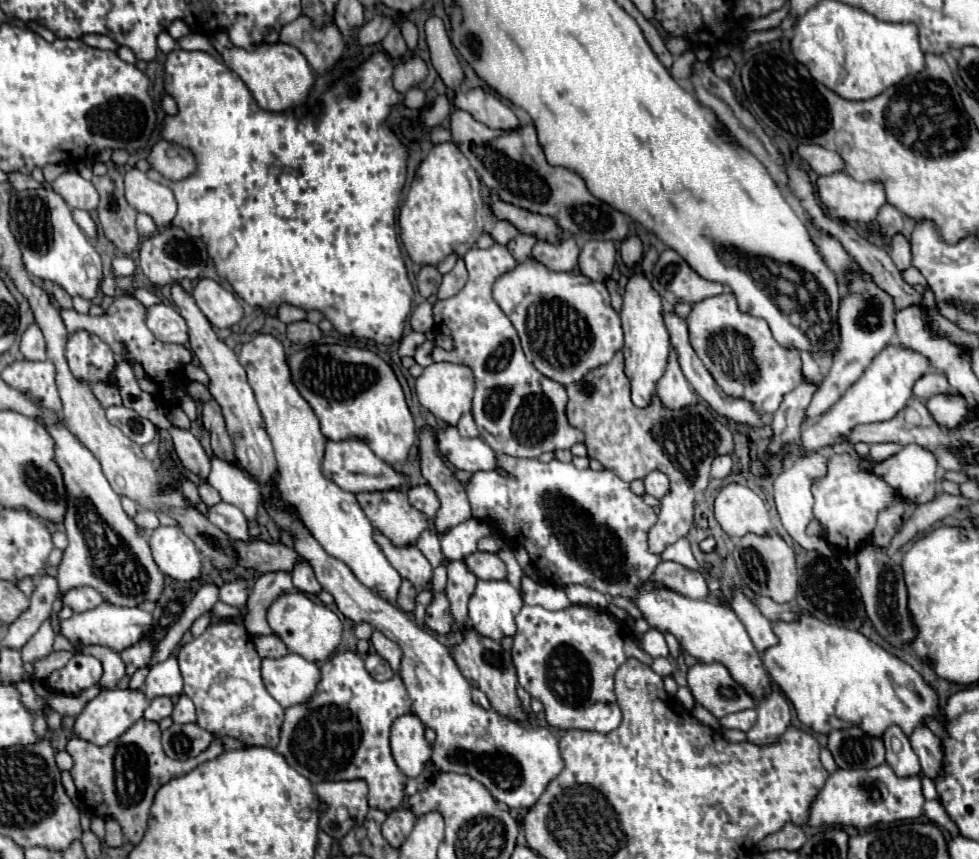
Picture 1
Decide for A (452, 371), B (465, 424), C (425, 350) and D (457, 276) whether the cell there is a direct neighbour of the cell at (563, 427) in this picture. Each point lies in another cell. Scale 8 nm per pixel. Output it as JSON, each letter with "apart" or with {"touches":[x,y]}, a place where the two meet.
{"A":{"touches":[471,371]},"B":{"touches":[475,423]},"C":{"touches":[431,353]},"D":{"touches":[465,282]}}

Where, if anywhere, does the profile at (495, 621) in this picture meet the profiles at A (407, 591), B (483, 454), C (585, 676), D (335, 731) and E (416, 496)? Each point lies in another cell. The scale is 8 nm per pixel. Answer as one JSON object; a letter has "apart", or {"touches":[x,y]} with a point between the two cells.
{"A":"apart","B":"apart","C":{"touches":[515,620]},"D":"apart","E":"apart"}

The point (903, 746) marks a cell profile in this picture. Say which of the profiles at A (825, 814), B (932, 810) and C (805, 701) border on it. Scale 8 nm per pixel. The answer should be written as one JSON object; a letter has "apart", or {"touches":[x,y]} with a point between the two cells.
{"A":{"touches":[898,775]},"B":"apart","C":{"touches":[899,727]}}

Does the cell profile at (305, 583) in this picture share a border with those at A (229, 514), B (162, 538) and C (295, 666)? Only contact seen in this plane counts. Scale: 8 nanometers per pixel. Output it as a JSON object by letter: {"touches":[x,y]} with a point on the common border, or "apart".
{"A":"apart","B":"apart","C":"apart"}

